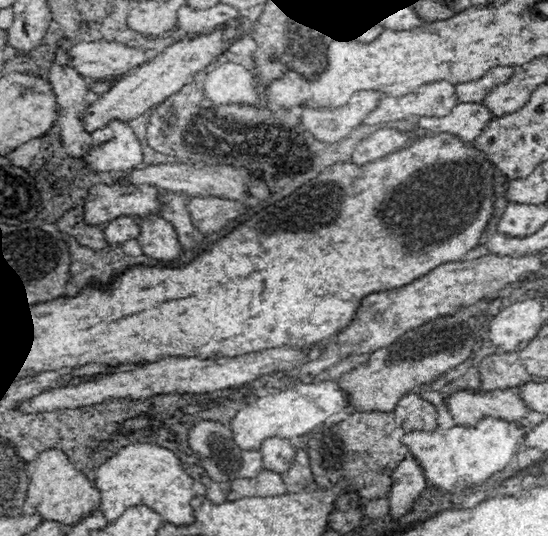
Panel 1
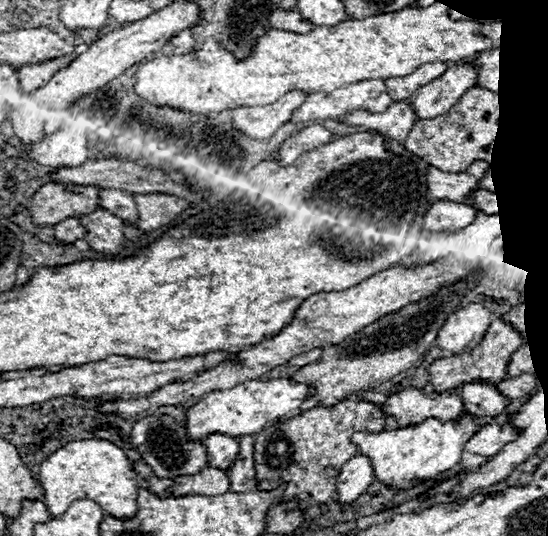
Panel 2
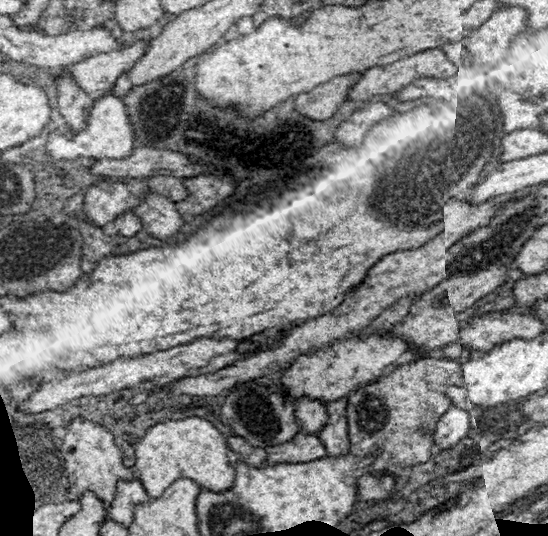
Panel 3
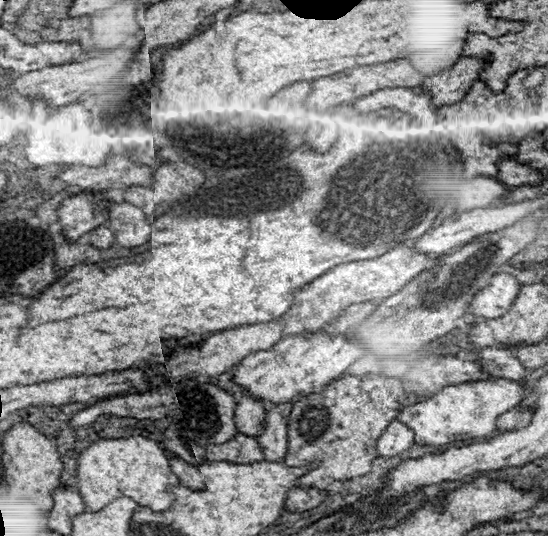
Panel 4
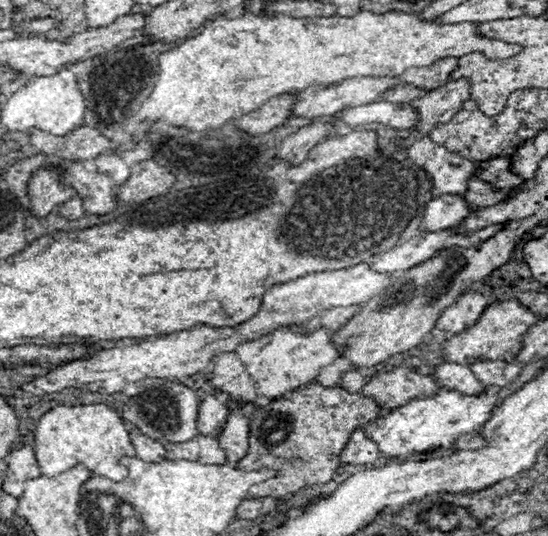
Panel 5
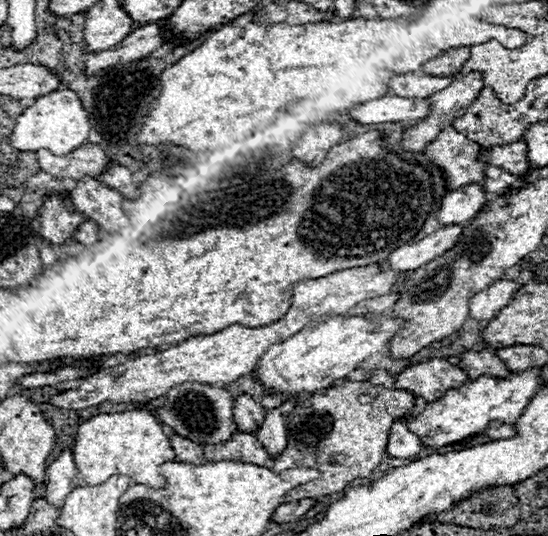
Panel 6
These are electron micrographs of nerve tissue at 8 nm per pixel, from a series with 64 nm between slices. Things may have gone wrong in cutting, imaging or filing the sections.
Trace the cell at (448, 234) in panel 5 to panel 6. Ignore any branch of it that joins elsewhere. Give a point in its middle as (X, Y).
(407, 258)

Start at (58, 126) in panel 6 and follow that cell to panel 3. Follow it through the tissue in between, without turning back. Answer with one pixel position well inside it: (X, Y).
(109, 136)

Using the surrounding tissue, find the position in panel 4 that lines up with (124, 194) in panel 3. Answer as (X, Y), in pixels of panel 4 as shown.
(101, 205)

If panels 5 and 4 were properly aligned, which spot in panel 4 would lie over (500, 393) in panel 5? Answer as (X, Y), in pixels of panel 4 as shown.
(536, 372)

